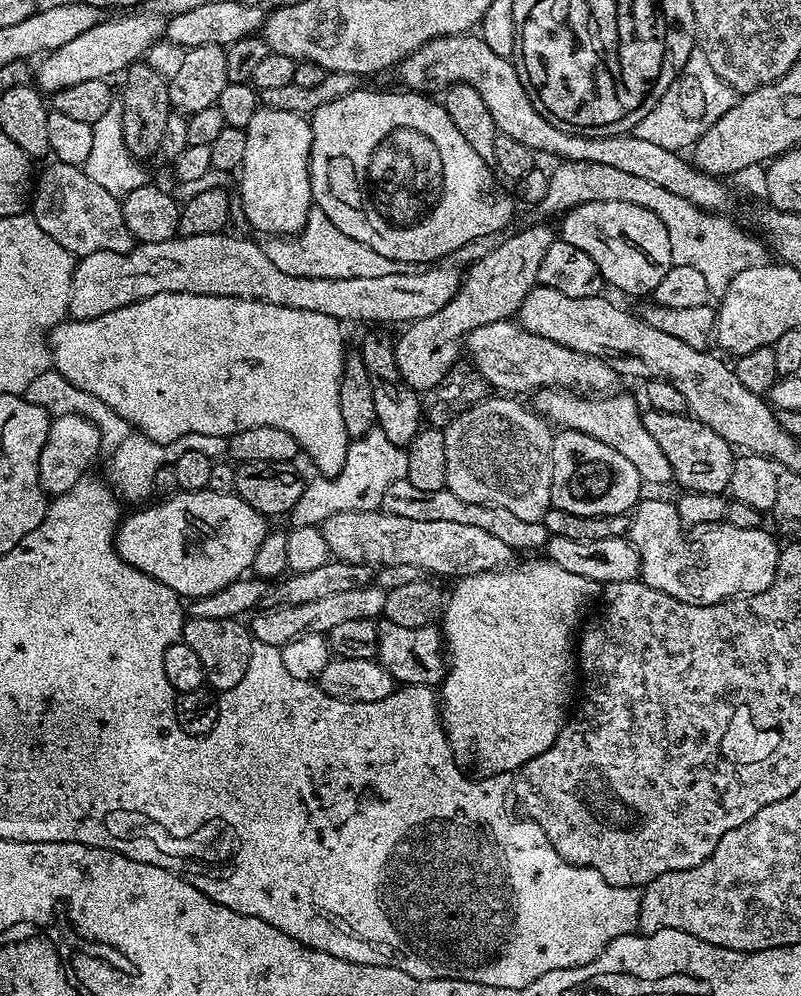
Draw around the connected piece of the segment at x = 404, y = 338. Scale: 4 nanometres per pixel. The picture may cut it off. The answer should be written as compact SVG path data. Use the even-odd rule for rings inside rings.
M548 222L542 223L546 224L532 224L529 226L529 228L524 228L521 230L521 232L516 232L513 234L513 236L506 237L505 240L497 246L497 248L492 248L489 250L489 252L487 249L487 251L485 251L483 255L481 255L480 259L475 261L475 263L471 265L471 268L469 269L469 272L471 271L470 276L468 278L467 275L467 278L463 281L461 289L452 296L450 302L446 302L446 306L442 306L442 310L438 310L438 314L430 314L426 318L415 320L404 330L407 331L401 336L400 341L397 339L394 344L394 351L396 353L396 364L394 367L394 372L401 384L406 385L406 387L408 388L413 388L417 394L426 393L430 391L434 386L438 386L438 382L442 382L442 378L444 377L444 375L446 375L447 372L449 372L449 370L451 370L451 368L453 368L457 363L456 354L458 352L458 348L460 352L460 341L468 334L470 330L476 327L484 326L487 323L494 323L498 322L499 320L505 320L508 317L511 317L513 313L515 313L517 309L519 309L520 302L524 299L524 296L526 293L528 293L529 289L537 287L538 266L542 262L542 258L546 258L546 250L550 250L550 246L558 238L557 229L555 232L555 230L552 229L550 225L548 225Z

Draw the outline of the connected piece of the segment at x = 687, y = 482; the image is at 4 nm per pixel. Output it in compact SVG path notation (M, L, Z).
M648 410L643 413L643 418L646 430L650 430L658 446L662 446L666 462L670 462L672 480L680 483L684 492L719 496L727 489L734 459L733 445L726 443L718 434L714 434L710 426L688 414L678 416Z

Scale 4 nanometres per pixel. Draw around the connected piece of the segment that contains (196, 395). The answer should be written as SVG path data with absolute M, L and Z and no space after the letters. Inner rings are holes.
M162 292L160 294L154 294L153 296L147 296L145 300L139 300L133 304L127 304L121 308L115 308L113 312L106 312L101 316L95 316L92 320L83 320L81 318L68 318L65 324L60 324L53 330L52 336L52 352L50 348L50 360L56 363L56 372L59 376L64 378L66 382L70 382L78 388L78 390L84 390L86 394L93 395L94 398L103 402L105 408L111 408L117 416L121 416L123 420L128 423L139 435L144 436L148 440L152 440L154 443L168 445L174 442L178 438L182 438L186 434L204 434L229 437L233 432L242 430L243 428L257 428L258 426L274 426L278 430L286 430L286 434L293 436L302 449L303 455L309 456L312 459L312 464L317 468L319 475L324 478L333 478L339 475L342 470L342 466L346 462L346 454L348 453L348 445L350 438L346 434L346 426L342 426L342 410L338 410L338 390L340 389L340 379L344 373L344 358L346 355L346 349L344 349L344 336L340 333L341 321L334 316L327 316L326 314L314 314L314 310L294 310L290 306L284 305L272 305L268 304L265 300L248 299L242 296L217 296L209 294L207 292Z

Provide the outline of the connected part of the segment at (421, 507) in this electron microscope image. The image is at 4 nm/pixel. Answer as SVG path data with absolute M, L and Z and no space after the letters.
M407 478L394 482L390 490L382 498L383 511L395 516L405 516L414 518L418 522L458 522L465 526L478 526L481 530L486 530L486 534L494 534L501 542L506 542L510 550L516 548L520 552L528 552L531 548L543 549L548 542L548 531L546 526L539 520L526 522L522 518L517 518L511 510L502 510L502 506L490 506L489 504L471 504L462 502L458 494L449 492L447 488L437 492L427 492L417 490L410 486Z

